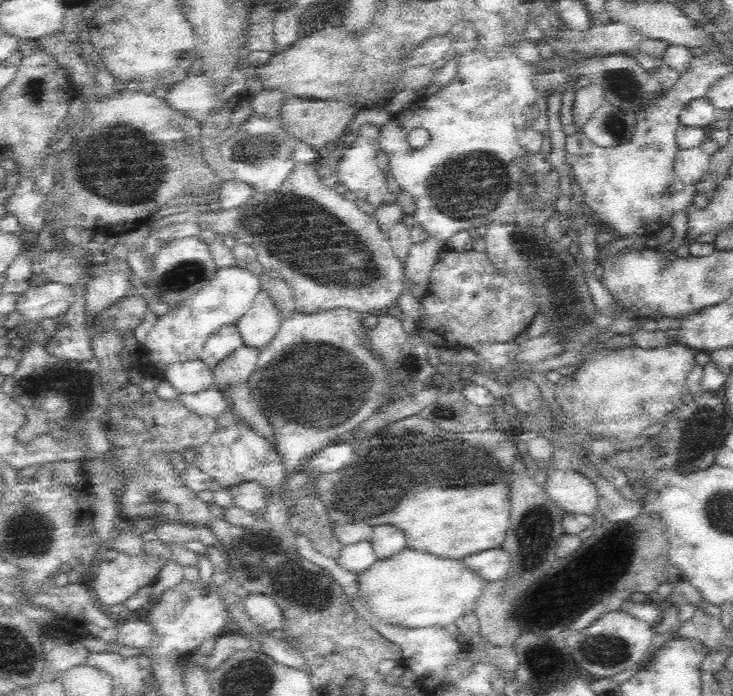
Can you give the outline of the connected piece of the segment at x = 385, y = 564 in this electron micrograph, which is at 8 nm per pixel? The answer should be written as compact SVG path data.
M410 548L392 558L374 562L368 570L356 576L356 584L360 598L374 618L404 628L446 628L448 624L456 624L462 614L476 610L476 600L486 588L480 574L466 568L462 560L438 558L436 554L424 554Z

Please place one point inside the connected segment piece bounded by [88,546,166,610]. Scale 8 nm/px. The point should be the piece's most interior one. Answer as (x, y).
(118, 576)

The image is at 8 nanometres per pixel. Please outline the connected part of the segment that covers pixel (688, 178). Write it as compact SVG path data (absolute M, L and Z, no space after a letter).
M702 148L680 150L674 162L674 172L678 180L682 180L686 186L696 186L708 172L708 168L710 168L710 156Z

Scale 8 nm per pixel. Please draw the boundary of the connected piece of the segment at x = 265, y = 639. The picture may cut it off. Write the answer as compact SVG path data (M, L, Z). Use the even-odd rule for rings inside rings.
M234 598L230 604L228 604L230 612L228 612L228 618L232 622L238 624L238 632L244 632L244 634L254 634L254 638L258 638L260 642L260 650L268 656L272 656L278 664L282 666L288 666L288 668L296 668L296 670L302 670L306 674L312 674L308 670L308 664L306 664L306 658L296 650L292 648L290 644L286 644L286 640L276 640L272 636L266 636L266 634L260 634L258 626L254 626L250 622L250 616L246 614L244 610L244 600L242 598Z

